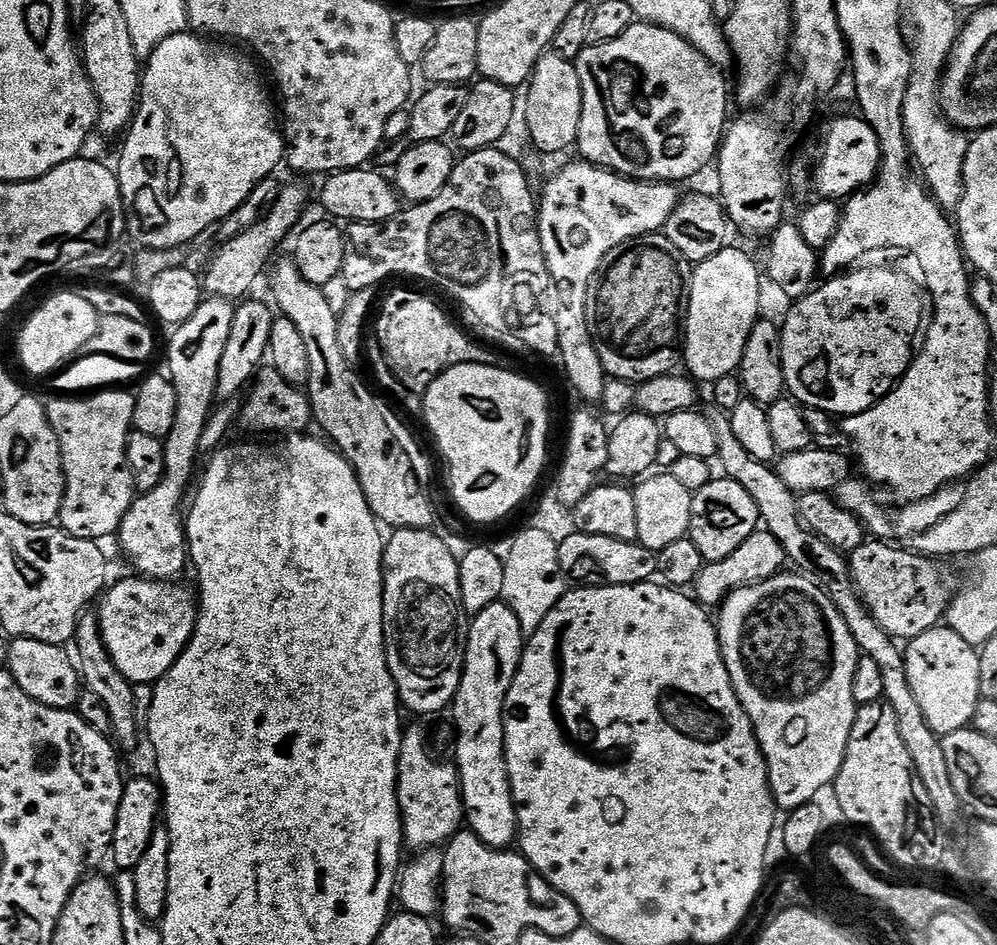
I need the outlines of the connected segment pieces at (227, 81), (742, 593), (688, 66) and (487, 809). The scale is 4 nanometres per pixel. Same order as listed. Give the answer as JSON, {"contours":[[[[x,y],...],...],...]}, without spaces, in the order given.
{"contours":[[[[185,30],[163,40],[153,52],[146,57],[142,68],[140,82],[140,99],[136,106],[136,114],[123,137],[124,149],[120,152],[120,191],[125,194],[136,192],[136,196],[129,195],[126,200],[126,232],[137,240],[139,247],[143,248],[184,248],[191,240],[199,241],[199,236],[208,227],[219,225],[226,220],[230,213],[238,210],[246,202],[248,195],[261,182],[273,175],[275,168],[284,160],[284,138],[279,127],[272,125],[272,104],[264,93],[264,84],[256,73],[256,68],[244,56],[239,56],[232,48],[223,48],[223,43],[212,38],[205,38],[200,34],[193,34]]],[[[782,570],[777,576],[771,576],[757,584],[751,584],[745,588],[734,590],[724,599],[723,604],[719,605],[718,608],[718,613],[720,612],[720,620],[718,616],[720,653],[726,662],[726,670],[730,674],[730,682],[738,694],[738,702],[742,702],[742,710],[746,710],[746,714],[752,723],[754,734],[760,743],[760,749],[768,767],[770,790],[772,791],[772,796],[776,799],[777,809],[780,810],[791,810],[800,808],[804,804],[813,803],[817,799],[816,795],[827,784],[829,787],[835,781],[838,770],[844,761],[846,750],[848,749],[850,730],[856,717],[858,705],[852,690],[854,686],[854,670],[862,655],[860,647],[854,642],[854,634],[850,634],[850,630],[846,626],[842,614],[838,614],[834,602],[830,602],[830,598],[824,593],[824,589],[811,576],[803,575],[796,570],[791,570],[792,572],[788,571]]],[[[637,22],[631,24],[614,42],[605,44],[589,44],[580,50],[580,56],[574,61],[578,70],[578,82],[582,82],[582,122],[578,126],[578,138],[575,147],[585,161],[596,164],[599,168],[608,168],[611,172],[617,172],[619,176],[628,176],[631,180],[655,180],[657,182],[681,182],[696,176],[704,167],[711,165],[718,155],[720,141],[724,138],[724,130],[729,123],[728,96],[730,100],[730,84],[724,81],[725,73],[707,60],[686,38],[674,34],[657,24]]],[[[497,602],[486,606],[486,610],[482,610],[479,614],[471,617],[470,623],[466,628],[466,639],[463,641],[464,650],[464,669],[462,670],[462,678],[460,685],[456,691],[456,698],[450,705],[450,713],[456,719],[456,757],[454,763],[456,772],[460,775],[460,796],[464,800],[464,818],[467,827],[483,842],[485,846],[493,850],[508,850],[517,843],[518,829],[516,827],[516,804],[512,800],[512,787],[510,786],[510,778],[508,777],[508,767],[506,766],[506,754],[504,753],[504,703],[506,702],[506,694],[510,690],[510,686],[516,677],[516,671],[520,665],[520,659],[524,653],[526,643],[526,635],[522,626],[519,625],[518,618],[515,617],[514,610],[505,602]]]]}

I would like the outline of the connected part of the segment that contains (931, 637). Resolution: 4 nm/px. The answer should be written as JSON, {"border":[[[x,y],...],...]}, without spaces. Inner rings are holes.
{"border":[[[937,626],[907,641],[903,654],[910,690],[914,690],[914,698],[918,698],[918,706],[922,706],[930,730],[943,738],[946,734],[954,734],[954,730],[969,727],[981,700],[978,686],[980,654],[974,645],[952,628]]]}

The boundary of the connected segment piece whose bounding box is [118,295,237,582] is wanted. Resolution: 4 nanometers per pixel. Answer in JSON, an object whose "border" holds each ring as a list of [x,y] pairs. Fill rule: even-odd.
{"border":[[[209,295],[201,299],[198,310],[190,314],[186,322],[175,325],[171,329],[172,337],[168,340],[168,369],[174,390],[178,394],[178,410],[174,418],[174,426],[170,434],[164,440],[164,454],[166,456],[166,472],[162,482],[154,486],[154,490],[137,495],[132,501],[130,510],[120,523],[118,541],[120,548],[128,555],[128,560],[137,568],[141,577],[149,580],[175,581],[176,576],[183,570],[184,564],[189,563],[188,546],[186,543],[186,524],[182,519],[182,508],[180,503],[184,500],[184,491],[188,488],[188,482],[192,478],[192,470],[196,466],[196,456],[201,453],[200,439],[202,430],[208,421],[208,414],[214,406],[216,395],[216,379],[218,378],[218,366],[222,362],[222,350],[226,350],[226,338],[230,338],[230,326],[234,326],[234,314],[237,305],[231,299]]]}

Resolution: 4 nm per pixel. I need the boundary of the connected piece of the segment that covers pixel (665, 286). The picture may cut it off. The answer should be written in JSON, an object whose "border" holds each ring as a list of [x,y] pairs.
{"border":[[[662,234],[639,236],[636,240],[628,241],[623,251],[607,265],[608,273],[606,273],[606,268],[606,271],[603,273],[603,276],[605,275],[604,281],[601,282],[600,289],[598,289],[598,284],[594,292],[594,303],[591,305],[588,314],[588,325],[590,326],[590,334],[594,342],[594,350],[598,350],[598,358],[602,358],[602,366],[604,367],[605,373],[607,373],[611,379],[639,382],[641,380],[649,380],[650,378],[658,378],[659,376],[667,376],[675,369],[672,367],[675,366],[676,360],[678,364],[678,357],[682,352],[682,305],[686,300],[686,268],[684,272],[684,267],[686,267],[685,261],[674,246],[674,242],[670,242]]]}

